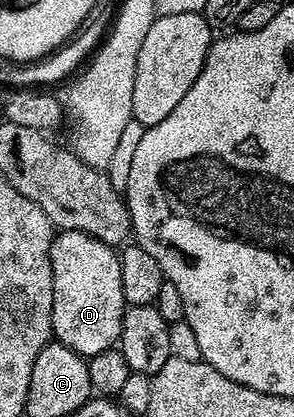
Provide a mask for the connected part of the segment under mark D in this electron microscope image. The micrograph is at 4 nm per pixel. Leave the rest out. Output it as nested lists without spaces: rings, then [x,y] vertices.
[[[62,231],[51,245],[51,273],[53,274],[53,339],[67,345],[77,355],[86,357],[110,350],[121,338],[121,326],[126,302],[120,277],[120,254],[103,241],[78,231]]]

